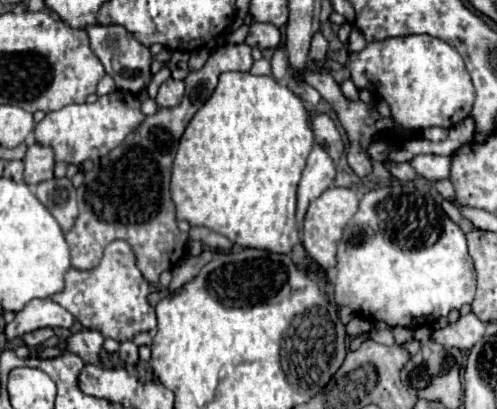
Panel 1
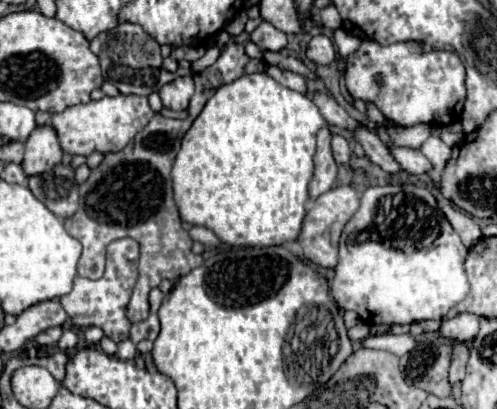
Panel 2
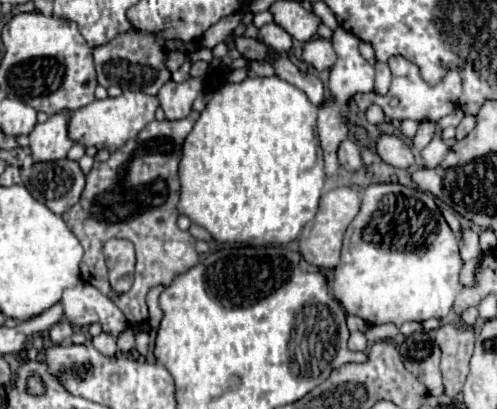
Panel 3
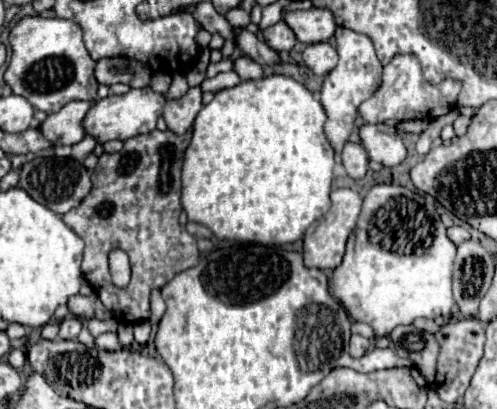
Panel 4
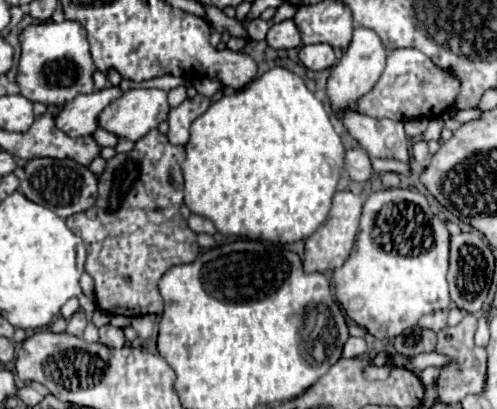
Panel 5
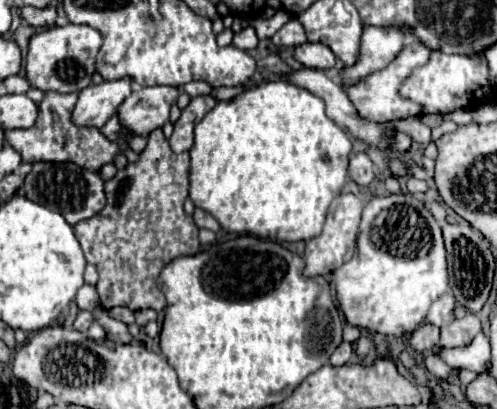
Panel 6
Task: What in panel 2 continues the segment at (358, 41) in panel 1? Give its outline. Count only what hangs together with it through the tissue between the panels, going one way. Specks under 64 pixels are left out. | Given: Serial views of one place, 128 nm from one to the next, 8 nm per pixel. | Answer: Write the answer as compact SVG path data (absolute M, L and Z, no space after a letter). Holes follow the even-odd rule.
M338 30L338 34L334 34L334 44L338 46L338 54L340 56L350 56L358 46L360 46L360 38L346 34L344 30Z

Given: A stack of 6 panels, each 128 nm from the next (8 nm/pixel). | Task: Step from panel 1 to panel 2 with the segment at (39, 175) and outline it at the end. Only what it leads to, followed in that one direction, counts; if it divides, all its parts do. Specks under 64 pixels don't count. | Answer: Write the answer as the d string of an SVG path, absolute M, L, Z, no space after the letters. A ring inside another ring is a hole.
M36 126L26 140L24 170L26 174L42 174L62 162L62 148L52 126Z

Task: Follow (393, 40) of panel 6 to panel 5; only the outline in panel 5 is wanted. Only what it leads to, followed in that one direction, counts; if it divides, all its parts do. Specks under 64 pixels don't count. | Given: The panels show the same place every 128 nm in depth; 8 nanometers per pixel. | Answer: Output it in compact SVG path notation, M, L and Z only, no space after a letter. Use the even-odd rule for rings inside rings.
M356 28L348 50L342 54L342 60L332 68L332 72L328 76L326 92L328 92L328 98L332 102L332 108L334 110L348 108L358 98L362 98L366 92L370 92L384 70L386 56L388 56L388 52L384 48L384 42L376 36L376 32L372 32L370 28Z

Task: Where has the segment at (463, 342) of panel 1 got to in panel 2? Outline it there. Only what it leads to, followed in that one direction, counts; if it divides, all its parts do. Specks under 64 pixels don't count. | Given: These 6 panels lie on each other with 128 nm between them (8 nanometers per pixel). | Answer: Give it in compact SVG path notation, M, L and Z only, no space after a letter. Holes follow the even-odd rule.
M464 312L464 314L458 314L456 318L452 320L446 320L440 328L442 332L442 338L446 340L458 340L458 342L468 342L476 336L478 332L478 316L476 314L470 314L470 312ZM382 334L382 336L368 336L364 340L366 348L380 348L380 350L390 350L390 352L404 356L412 352L414 348L420 346L420 342L415 340L410 334Z

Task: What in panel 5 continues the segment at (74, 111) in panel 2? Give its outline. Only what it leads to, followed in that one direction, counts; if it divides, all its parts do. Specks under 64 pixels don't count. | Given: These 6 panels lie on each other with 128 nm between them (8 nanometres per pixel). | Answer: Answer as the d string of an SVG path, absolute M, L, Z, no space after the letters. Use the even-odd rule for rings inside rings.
M138 88L122 94L98 116L104 130L114 132L120 138L140 140L148 130L158 128L168 118L168 102L164 90Z

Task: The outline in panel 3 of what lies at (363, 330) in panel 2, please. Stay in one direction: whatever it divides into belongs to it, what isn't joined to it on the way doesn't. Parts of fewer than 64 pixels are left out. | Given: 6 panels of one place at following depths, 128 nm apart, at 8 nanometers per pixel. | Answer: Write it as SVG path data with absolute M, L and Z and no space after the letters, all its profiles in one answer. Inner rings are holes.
M352 332L350 334L350 340L348 340L348 348L352 352L360 352L360 350L366 350L368 348L368 340L362 332Z

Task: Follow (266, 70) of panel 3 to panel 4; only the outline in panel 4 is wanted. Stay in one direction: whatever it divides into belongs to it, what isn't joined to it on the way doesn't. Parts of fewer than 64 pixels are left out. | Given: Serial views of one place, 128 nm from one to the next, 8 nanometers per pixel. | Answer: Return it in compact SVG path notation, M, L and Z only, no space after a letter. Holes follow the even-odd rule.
M238 56L234 58L234 72L240 76L240 80L254 80L262 76L262 66L248 56Z

